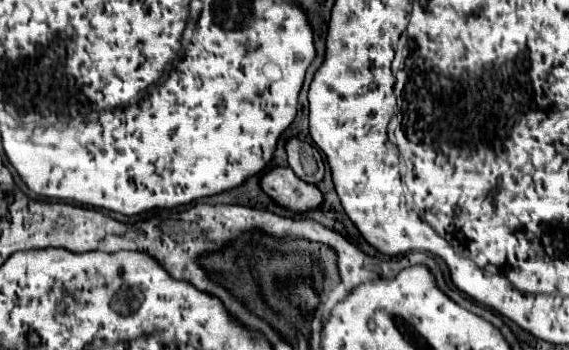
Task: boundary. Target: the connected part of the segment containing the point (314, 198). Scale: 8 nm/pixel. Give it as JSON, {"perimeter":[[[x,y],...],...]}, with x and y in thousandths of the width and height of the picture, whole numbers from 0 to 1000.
{"perimeter":[[[478,477],[457,511],[457,534],[485,580],[513,603],[541,603],[562,591],[569,574],[559,534],[524,511],[510,477]]]}

